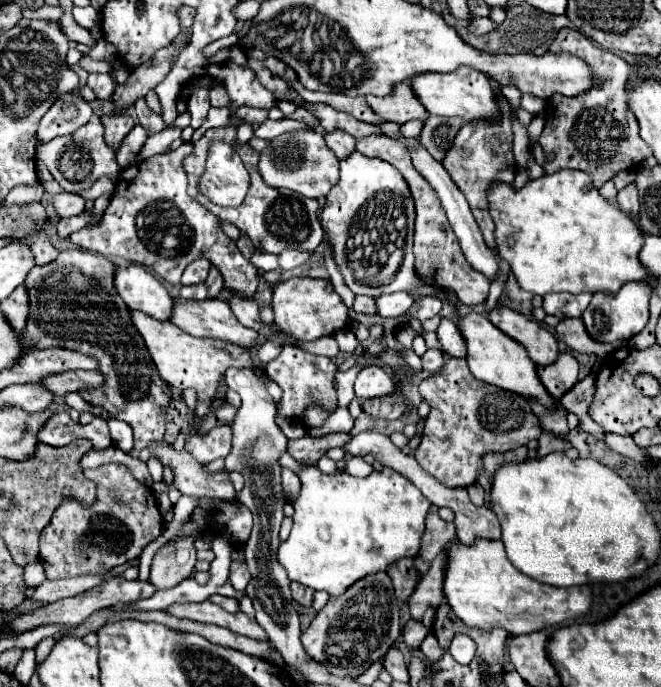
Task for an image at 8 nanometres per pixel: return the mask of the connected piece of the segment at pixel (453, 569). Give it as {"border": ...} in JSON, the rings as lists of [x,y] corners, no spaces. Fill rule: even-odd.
{"border":[[[477,537],[471,545],[457,541],[451,541],[445,553],[445,579],[443,579],[443,595],[451,607],[451,611],[467,625],[475,627],[481,631],[491,631],[491,629],[505,629],[511,635],[525,635],[539,631],[543,627],[551,627],[563,621],[577,619],[579,615],[585,615],[591,605],[591,589],[587,585],[577,585],[577,587],[553,587],[545,583],[537,583],[535,579],[529,579],[521,571],[517,571],[507,555],[505,547],[501,541],[493,539],[483,539]]]}

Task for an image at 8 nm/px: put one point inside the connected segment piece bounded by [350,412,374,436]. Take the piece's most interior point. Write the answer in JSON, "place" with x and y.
{"place":[364,422]}

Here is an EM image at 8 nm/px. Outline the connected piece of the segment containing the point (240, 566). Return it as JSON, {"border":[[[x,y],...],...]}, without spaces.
{"border":[[[233,561],[231,563],[231,585],[239,591],[243,591],[247,587],[251,579],[251,573],[249,573],[249,567],[247,567],[247,561]]]}

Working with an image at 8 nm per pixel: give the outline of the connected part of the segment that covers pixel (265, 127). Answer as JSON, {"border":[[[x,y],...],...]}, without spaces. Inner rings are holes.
{"border":[[[265,119],[257,129],[255,135],[261,139],[273,139],[289,131],[311,131],[311,125],[303,121],[293,121],[293,119]]]}

